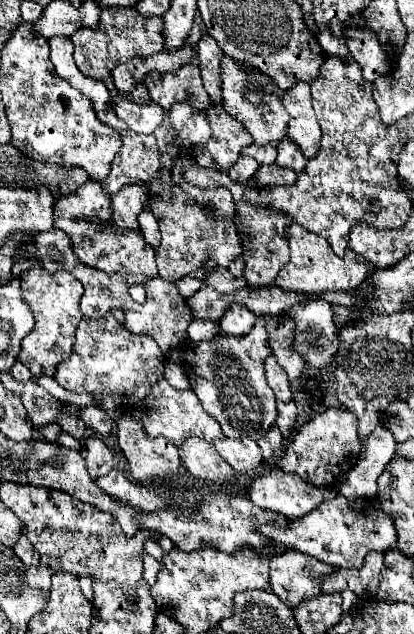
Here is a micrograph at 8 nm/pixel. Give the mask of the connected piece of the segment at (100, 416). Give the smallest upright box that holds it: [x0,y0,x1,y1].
[78,404,112,436]

